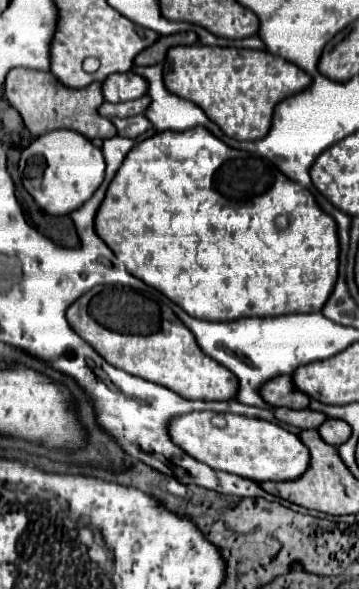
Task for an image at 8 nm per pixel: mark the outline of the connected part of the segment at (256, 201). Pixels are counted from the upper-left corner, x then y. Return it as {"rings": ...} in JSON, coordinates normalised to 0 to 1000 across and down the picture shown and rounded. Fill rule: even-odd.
{"rings":[[[538,216],[521,222],[448,222],[393,243],[382,243],[365,260],[354,260],[343,280],[320,294],[292,338],[281,341],[270,365],[265,365],[265,392],[287,406],[287,413],[320,430],[331,447],[348,450],[348,457],[409,480],[415,487],[454,497],[465,508],[476,508],[487,518],[499,518],[515,531],[554,542],[582,545],[649,545],[671,538],[766,538],[766,535],[805,535],[805,531],[872,531],[894,528],[900,511],[911,511],[911,501],[922,501],[922,491],[939,477],[939,453],[944,453],[944,406],[939,406],[939,382],[933,375],[889,355],[872,331],[827,317],[822,311],[799,307],[788,294],[733,280],[733,270],[688,260],[688,256],[655,256],[632,250],[604,233],[588,233],[577,219]],[[777,365],[799,368],[799,385],[783,389],[766,382],[766,372]]]}

